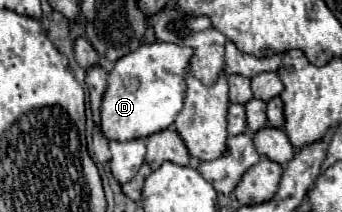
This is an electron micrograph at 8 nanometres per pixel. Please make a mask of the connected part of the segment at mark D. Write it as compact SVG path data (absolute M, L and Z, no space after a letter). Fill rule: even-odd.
M173 43L141 45L137 51L121 57L107 77L107 91L101 103L101 133L107 141L143 139L169 129L183 107L185 75L193 49Z

